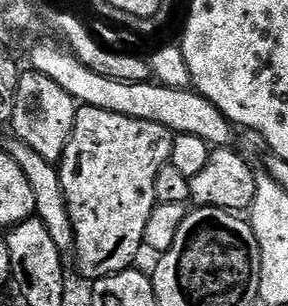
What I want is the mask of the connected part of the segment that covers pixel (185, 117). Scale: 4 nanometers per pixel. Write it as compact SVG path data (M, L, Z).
M38 47L30 55L29 66L44 73L44 77L52 77L52 81L56 81L64 93L72 96L75 103L108 109L108 113L121 113L123 117L136 117L136 121L156 121L156 125L164 125L175 135L200 137L211 148L228 147L235 142L236 131L230 120L220 113L220 109L216 109L216 105L212 105L212 101L197 91L185 87L165 87L153 81L133 83L100 77L100 73L92 73L92 69L85 67L74 55L62 51L54 47Z

